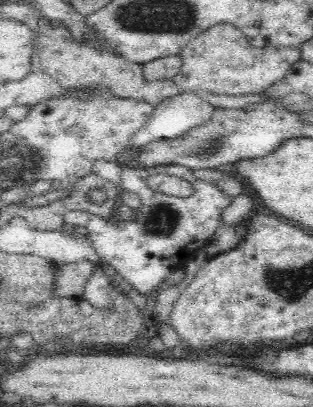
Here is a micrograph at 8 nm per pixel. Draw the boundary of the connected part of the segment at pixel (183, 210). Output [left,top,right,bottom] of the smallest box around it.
[64,154,231,294]

